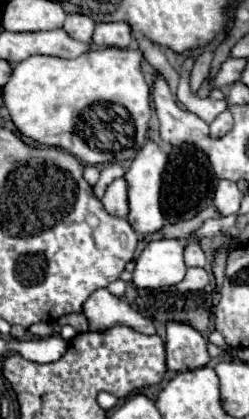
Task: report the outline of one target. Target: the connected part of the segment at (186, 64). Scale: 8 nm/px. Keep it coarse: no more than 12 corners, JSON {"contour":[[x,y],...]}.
{"contour":[[193,59],[183,61],[177,99],[187,111],[211,123],[227,101],[199,99],[189,89]]}

